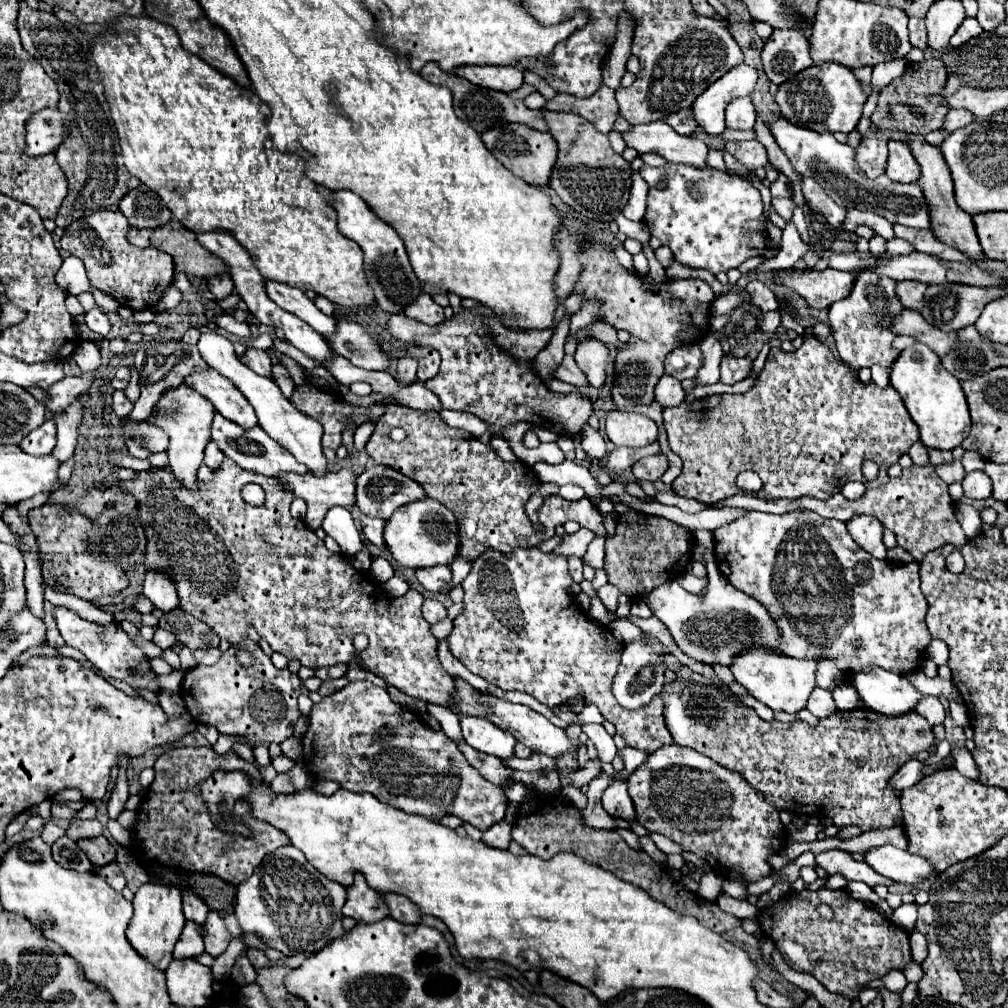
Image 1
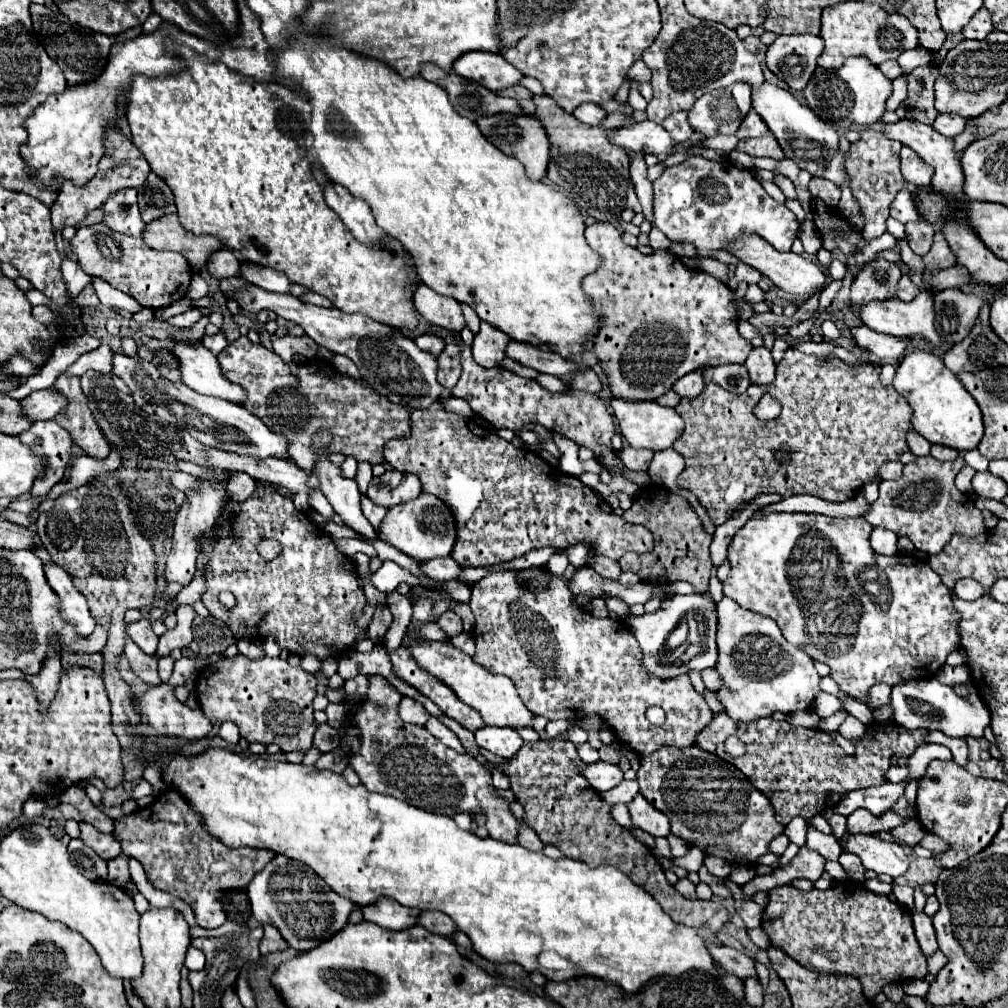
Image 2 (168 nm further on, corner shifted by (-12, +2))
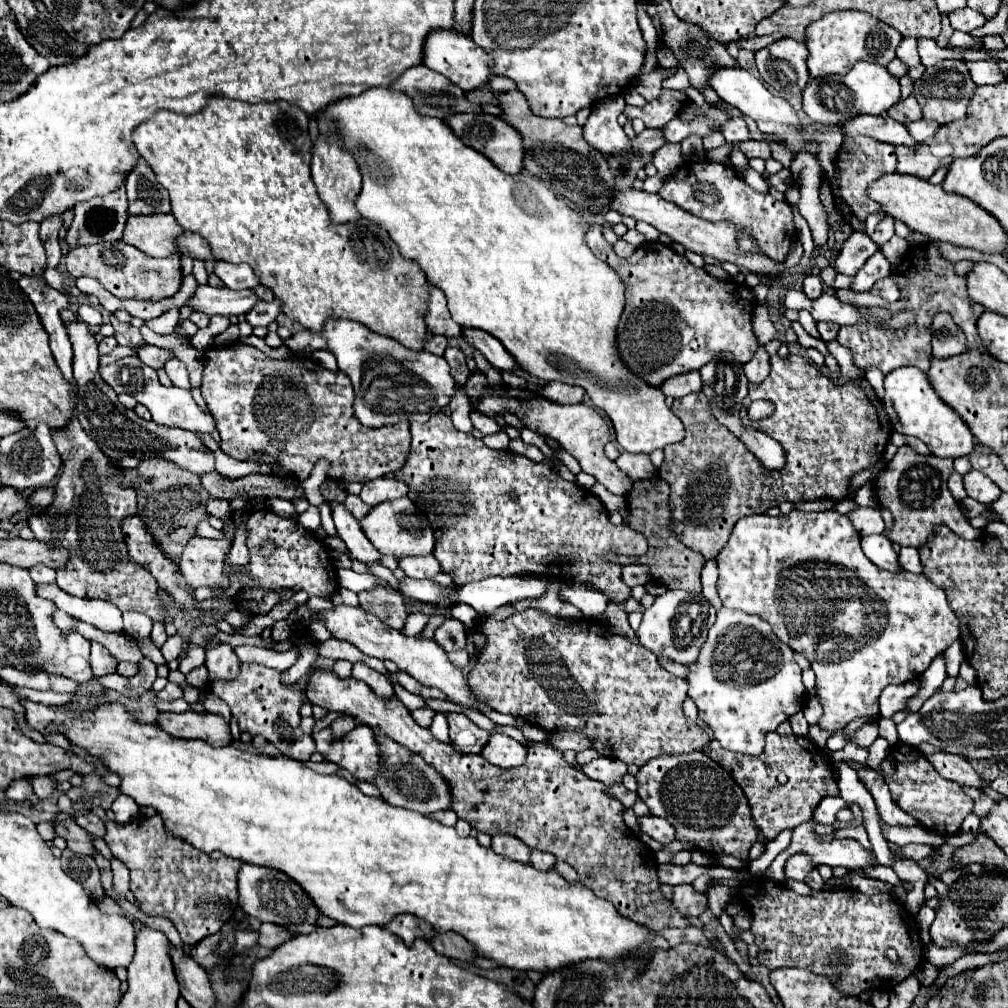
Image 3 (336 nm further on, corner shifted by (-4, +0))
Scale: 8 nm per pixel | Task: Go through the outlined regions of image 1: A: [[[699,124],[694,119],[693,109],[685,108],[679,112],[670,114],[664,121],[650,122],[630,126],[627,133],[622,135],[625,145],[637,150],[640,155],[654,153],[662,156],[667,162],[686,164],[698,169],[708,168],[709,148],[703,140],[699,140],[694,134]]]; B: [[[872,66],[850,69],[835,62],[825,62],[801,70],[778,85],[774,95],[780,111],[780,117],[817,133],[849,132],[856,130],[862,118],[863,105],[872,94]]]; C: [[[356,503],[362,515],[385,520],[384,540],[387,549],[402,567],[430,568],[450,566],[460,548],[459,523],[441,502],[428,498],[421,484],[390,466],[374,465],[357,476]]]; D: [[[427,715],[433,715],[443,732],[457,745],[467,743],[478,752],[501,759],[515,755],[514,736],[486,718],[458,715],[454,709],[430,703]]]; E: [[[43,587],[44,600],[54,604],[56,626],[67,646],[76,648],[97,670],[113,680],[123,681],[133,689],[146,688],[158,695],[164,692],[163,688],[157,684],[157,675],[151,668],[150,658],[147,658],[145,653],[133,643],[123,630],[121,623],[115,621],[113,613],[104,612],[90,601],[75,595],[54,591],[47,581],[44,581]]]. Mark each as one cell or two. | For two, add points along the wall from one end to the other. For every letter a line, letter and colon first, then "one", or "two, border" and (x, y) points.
A: two, border (664, 120), (675, 131), (691, 136)
B: two, border (852, 69), (852, 73), (858, 82), (862, 86), (869, 87)
C: two, border (427, 498), (404, 503), (386, 521)
D: two, border (460, 715), (459, 727), (464, 742)
E: two, border (55, 608), (57, 606), (64, 606), (84, 619), (103, 624), (114, 621)

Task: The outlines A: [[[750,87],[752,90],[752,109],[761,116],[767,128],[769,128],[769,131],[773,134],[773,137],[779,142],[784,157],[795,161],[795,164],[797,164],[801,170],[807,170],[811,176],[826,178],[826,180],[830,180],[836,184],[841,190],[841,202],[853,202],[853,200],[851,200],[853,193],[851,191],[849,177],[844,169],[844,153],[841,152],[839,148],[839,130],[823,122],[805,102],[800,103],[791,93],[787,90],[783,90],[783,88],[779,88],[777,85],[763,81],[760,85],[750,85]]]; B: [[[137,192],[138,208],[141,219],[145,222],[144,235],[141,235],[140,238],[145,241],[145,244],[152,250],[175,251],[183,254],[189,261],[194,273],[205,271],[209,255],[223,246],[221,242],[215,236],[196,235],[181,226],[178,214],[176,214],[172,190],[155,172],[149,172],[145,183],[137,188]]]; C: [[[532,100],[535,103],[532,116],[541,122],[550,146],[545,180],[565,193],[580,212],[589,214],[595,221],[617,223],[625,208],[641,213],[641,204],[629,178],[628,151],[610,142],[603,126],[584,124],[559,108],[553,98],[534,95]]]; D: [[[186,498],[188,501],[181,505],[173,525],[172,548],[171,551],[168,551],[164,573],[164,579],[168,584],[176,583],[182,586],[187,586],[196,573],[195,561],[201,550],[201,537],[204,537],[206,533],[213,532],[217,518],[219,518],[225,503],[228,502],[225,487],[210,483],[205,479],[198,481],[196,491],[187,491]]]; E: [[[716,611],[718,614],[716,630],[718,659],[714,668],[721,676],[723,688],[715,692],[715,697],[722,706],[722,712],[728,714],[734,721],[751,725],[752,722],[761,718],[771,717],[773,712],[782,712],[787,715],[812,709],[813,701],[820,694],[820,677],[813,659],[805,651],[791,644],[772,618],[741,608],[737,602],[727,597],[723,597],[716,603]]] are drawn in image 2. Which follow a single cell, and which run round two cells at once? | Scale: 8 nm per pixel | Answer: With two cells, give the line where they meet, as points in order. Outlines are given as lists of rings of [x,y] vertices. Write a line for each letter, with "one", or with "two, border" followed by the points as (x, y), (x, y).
A: one
B: two, border (175, 213), (165, 214), (145, 223)
C: one
D: one
E: one

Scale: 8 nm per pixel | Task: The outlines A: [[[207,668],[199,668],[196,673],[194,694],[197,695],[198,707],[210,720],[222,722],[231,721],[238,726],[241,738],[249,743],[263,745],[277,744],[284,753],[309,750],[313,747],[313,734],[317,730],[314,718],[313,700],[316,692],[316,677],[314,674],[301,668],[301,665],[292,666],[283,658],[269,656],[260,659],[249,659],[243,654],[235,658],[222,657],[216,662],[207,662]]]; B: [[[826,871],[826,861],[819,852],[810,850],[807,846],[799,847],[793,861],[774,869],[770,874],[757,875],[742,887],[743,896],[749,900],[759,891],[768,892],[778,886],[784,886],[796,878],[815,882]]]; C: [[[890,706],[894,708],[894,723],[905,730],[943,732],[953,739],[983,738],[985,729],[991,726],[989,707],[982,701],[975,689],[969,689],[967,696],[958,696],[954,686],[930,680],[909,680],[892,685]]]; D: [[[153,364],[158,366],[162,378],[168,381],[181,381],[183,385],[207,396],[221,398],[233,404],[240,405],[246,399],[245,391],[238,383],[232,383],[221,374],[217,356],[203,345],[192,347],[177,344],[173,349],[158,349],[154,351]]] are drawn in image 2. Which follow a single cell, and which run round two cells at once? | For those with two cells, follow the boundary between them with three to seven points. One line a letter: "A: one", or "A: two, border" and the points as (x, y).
A: one
B: one
C: one
D: two, border (172, 350), (171, 352), (179, 363), (180, 380)

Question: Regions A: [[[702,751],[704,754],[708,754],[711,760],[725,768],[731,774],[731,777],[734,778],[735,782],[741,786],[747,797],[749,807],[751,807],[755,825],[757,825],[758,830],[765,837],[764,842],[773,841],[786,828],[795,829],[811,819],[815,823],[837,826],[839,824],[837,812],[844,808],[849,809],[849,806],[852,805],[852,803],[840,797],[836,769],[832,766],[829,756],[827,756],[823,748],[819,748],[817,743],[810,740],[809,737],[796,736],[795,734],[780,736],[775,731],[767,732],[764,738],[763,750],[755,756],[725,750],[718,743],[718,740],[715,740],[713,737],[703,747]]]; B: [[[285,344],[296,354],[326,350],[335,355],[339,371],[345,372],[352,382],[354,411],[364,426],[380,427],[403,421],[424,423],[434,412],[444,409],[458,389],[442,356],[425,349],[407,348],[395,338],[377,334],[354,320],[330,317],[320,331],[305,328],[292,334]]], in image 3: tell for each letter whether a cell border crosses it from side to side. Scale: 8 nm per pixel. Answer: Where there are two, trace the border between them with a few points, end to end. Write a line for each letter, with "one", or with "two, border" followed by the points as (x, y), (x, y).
A: two, border (839, 795), (827, 795), (812, 811), (812, 818)
B: one

